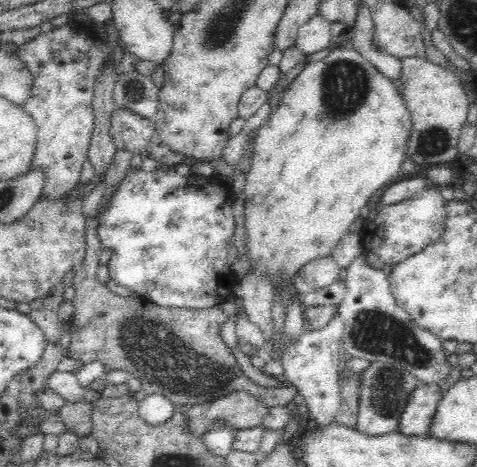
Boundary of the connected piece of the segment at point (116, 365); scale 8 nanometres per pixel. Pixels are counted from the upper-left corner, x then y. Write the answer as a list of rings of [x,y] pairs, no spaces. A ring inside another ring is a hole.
[[[117,150],[112,162],[108,165],[104,174],[104,196],[100,198],[100,204],[93,217],[86,220],[86,252],[82,264],[75,271],[73,287],[75,296],[72,299],[74,314],[68,321],[71,326],[72,341],[66,350],[68,358],[88,363],[100,362],[106,367],[106,373],[112,370],[125,371],[128,376],[135,377],[141,382],[141,388],[147,394],[160,394],[168,401],[176,405],[188,407],[204,402],[216,401],[236,390],[248,392],[253,398],[258,398],[265,406],[273,408],[286,406],[294,401],[297,389],[291,384],[283,383],[278,388],[262,387],[254,383],[237,364],[231,349],[226,346],[220,336],[220,329],[226,322],[228,315],[218,306],[208,309],[185,309],[160,306],[150,300],[146,295],[140,297],[123,297],[110,291],[103,282],[97,278],[98,254],[101,250],[101,242],[97,235],[97,224],[103,208],[110,200],[112,191],[120,184],[126,171],[130,168],[130,159],[135,154],[127,150]]]

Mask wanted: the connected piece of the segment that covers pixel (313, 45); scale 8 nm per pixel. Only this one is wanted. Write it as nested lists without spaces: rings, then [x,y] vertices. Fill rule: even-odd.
[[[320,13],[311,16],[297,30],[295,45],[298,50],[309,55],[328,47],[334,38],[331,35],[330,23]]]

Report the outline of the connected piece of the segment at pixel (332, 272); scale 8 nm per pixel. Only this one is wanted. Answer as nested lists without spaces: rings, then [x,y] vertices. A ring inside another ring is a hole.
[[[330,254],[325,257],[315,258],[296,272],[293,278],[293,287],[302,296],[319,288],[326,288],[329,284],[336,282],[340,276],[341,266]]]

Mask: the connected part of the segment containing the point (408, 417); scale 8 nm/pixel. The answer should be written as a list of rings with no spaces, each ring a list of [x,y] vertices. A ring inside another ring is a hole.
[[[419,382],[399,420],[398,430],[408,436],[424,436],[430,433],[430,426],[445,387],[438,384]]]

